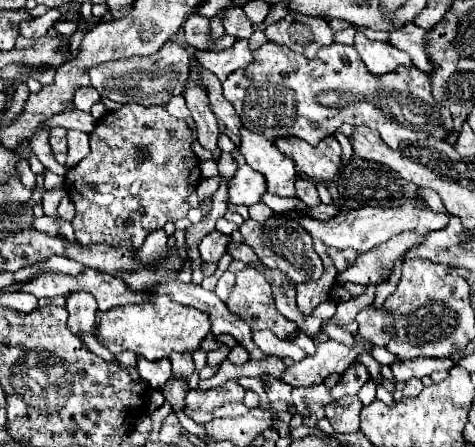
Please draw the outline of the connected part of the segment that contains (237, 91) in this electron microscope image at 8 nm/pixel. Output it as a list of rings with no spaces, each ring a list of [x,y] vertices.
[[[266,42],[260,50],[254,52],[254,62],[244,70],[232,72],[222,84],[222,88],[224,88],[224,98],[230,100],[232,106],[236,108],[242,126],[252,132],[264,134],[272,142],[278,140],[280,136],[296,136],[316,146],[320,140],[330,136],[342,124],[352,124],[352,126],[368,126],[378,130],[382,140],[390,144],[390,148],[398,148],[402,140],[418,142],[418,140],[426,140],[428,136],[446,140],[454,130],[448,108],[436,104],[432,96],[428,74],[412,66],[412,68],[396,68],[396,72],[388,72],[384,76],[372,76],[364,68],[354,46],[346,46],[338,42],[334,42],[328,48],[320,48],[316,58],[312,60],[300,56],[298,52],[292,52],[290,48]]]

